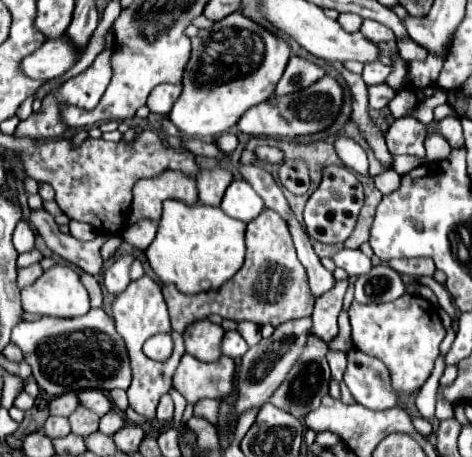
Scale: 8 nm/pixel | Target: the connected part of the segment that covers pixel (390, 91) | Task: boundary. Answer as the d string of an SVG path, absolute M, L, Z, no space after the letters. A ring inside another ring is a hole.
M377 84L377 86L369 86L369 108L373 110L381 110L389 104L389 100L397 94L395 88L391 88L389 84Z

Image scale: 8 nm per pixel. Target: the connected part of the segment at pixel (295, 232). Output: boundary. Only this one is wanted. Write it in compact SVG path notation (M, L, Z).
M291 216L289 220L289 230L291 230L291 236L293 236L293 242L295 242L295 248L297 248L297 256L301 260L301 264L305 266L307 274L309 274L309 286L313 290L313 296L321 296L323 292L331 290L333 284L335 284L335 278L333 278L333 272L329 272L321 260L317 258L317 254L311 250L311 242L309 242L309 236L305 234L305 230L301 228L301 224L295 220L295 216Z

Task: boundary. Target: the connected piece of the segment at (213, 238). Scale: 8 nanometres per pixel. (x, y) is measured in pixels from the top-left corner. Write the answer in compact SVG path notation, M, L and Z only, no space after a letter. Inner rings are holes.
M167 200L163 202L157 236L145 250L145 256L163 284L173 284L187 294L217 290L243 266L245 222L231 220L221 208L185 206L179 200Z

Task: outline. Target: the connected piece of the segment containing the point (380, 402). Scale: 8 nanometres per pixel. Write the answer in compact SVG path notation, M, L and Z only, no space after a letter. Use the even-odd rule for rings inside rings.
M353 348L347 352L347 370L345 370L345 384L349 386L353 398L369 408L369 410L387 410L387 408L393 408L397 404L397 392L393 390L391 386L391 378L389 378L389 370L383 362L379 362L377 358L369 356L369 354L363 354L361 350Z

